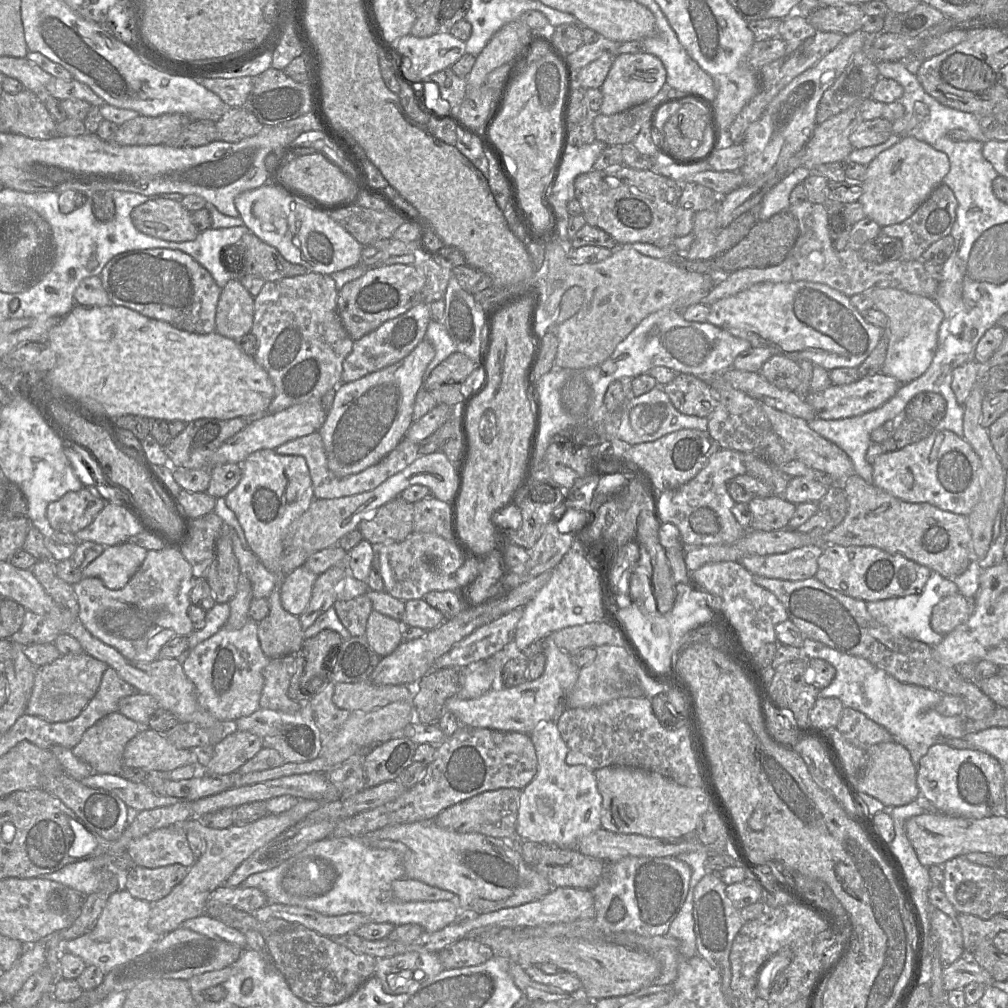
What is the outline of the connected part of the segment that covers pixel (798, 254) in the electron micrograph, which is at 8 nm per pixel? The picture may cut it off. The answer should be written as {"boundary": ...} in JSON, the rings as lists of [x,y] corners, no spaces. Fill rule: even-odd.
{"boundary":[[[804,201],[799,205],[791,205],[786,211],[782,211],[765,221],[758,221],[745,238],[725,253],[707,260],[689,260],[684,253],[676,252],[669,260],[672,264],[692,272],[721,277],[714,287],[702,299],[701,303],[711,305],[716,301],[733,296],[760,283],[789,283],[796,281],[808,281],[825,284],[851,298],[856,294],[877,288],[894,288],[909,293],[934,299],[939,282],[934,279],[924,268],[922,260],[893,260],[884,263],[871,263],[864,260],[859,251],[847,247],[843,251],[836,250],[831,242],[826,207],[822,204],[814,204]]]}

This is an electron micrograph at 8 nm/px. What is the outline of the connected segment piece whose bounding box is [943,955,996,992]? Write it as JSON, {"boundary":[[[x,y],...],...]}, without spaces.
{"boundary":[[[966,955],[943,969],[943,987],[947,992],[963,990],[973,982],[986,986],[996,983],[988,971]]]}

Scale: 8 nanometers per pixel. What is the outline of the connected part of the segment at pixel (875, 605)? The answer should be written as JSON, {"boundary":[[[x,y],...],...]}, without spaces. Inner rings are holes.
{"boundary":[[[932,572],[920,594],[870,601],[866,602],[866,605],[871,616],[893,635],[914,639],[929,646],[936,646],[942,641],[943,636],[936,633],[931,627],[930,621],[933,607],[942,598],[956,593],[959,593],[959,589],[952,579]]]}

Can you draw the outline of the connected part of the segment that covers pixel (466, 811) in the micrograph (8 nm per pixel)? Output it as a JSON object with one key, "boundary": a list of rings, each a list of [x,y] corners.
{"boundary":[[[500,788],[485,791],[441,811],[434,823],[444,829],[461,833],[480,833],[486,836],[512,839],[516,836],[516,821],[521,790]]]}

